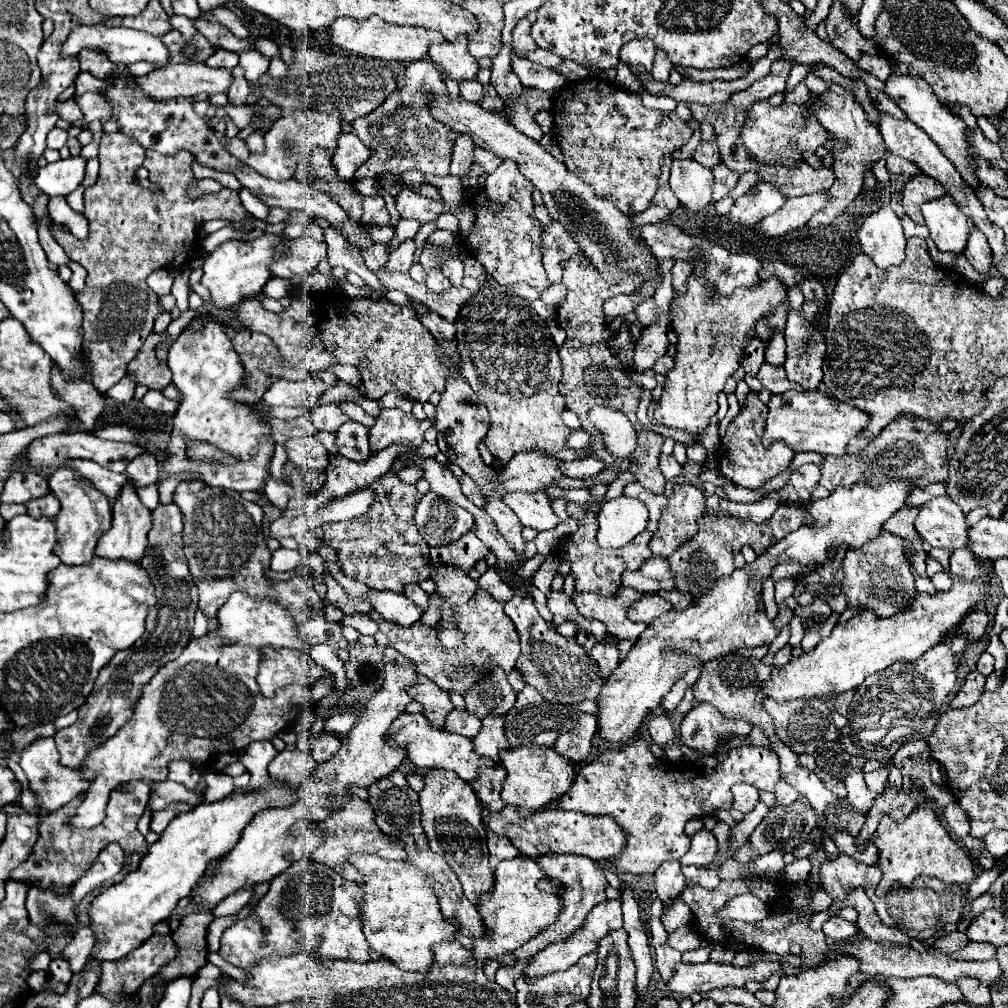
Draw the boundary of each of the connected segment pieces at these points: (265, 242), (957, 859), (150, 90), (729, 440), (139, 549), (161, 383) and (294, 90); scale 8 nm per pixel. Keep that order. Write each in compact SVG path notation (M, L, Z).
M262 235L248 243L222 243L204 261L204 275L200 283L210 291L210 301L218 309L230 309L246 297L254 297L262 291L266 281L272 277L268 265L272 263L272 253L284 243L284 235Z
M930 807L912 811L902 823L892 823L892 819L882 817L874 833L874 845L878 847L878 867L882 871L876 887L876 895L880 897L894 885L908 887L916 877L936 877L944 883L970 883L976 877L970 855L948 835Z
M188 61L152 71L144 77L138 77L136 83L146 95L154 99L192 97L198 93L216 95L228 91L232 73L225 68L210 68L205 63Z
M748 393L746 407L742 413L728 425L726 435L718 447L718 469L720 473L732 481L734 485L746 487L746 489L760 489L768 479L780 475L792 461L794 451L786 443L772 443L770 447L762 445L762 433L764 433L764 419L768 415L766 403L762 403L756 393Z
M128 483L120 497L114 501L112 505L112 527L110 531L106 531L100 541L98 541L98 547L96 547L96 555L98 557L106 557L106 559L128 559L128 561L134 561L138 563L142 557L144 557L144 551L148 547L148 531L152 527L152 519L150 519L150 511L142 505L142 501L138 499L136 495L136 489L132 483Z
M152 333L140 347L140 353L132 359L132 363L128 363L128 375L134 379L136 385L162 391L172 383L168 365L158 361L156 357L156 345L164 343L166 339L168 339L166 333Z
M312 47L296 49L296 59L288 65L288 75L282 79L264 73L258 83L262 99L278 105L282 111L296 111L304 107L316 107L316 111L340 111L344 121L354 121L374 111L388 95L396 91L394 69L378 59L364 59L356 55L322 53Z

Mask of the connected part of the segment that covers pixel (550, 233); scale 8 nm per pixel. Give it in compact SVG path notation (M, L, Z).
M552 221L552 225L542 229L540 249L542 249L542 263L548 273L548 279L555 284L561 283L560 261L582 253L580 247L576 247L576 241L570 237L570 233L558 221Z

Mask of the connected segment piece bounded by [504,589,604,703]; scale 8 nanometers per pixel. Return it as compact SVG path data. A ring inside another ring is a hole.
M514 589L514 597L504 603L504 611L514 621L516 631L520 635L522 653L516 661L516 669L522 675L526 685L532 685L548 701L556 703L560 699L558 695L562 689L566 689L572 683L576 687L578 681L582 681L582 687L586 687L586 693L578 693L578 699L576 699L576 693L572 693L572 701L568 699L568 703L580 703L586 699L596 701L596 697L600 695L600 689L604 685L602 677L600 677L594 661L588 657L586 649L582 645L578 645L578 641L574 637L562 637L556 633L556 629L548 627L548 623L536 611L534 599L530 595L520 595L520 591L516 591L516 589Z

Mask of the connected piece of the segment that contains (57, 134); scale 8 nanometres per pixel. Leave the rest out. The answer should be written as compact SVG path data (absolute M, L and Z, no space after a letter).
M56 127L48 133L48 147L50 149L62 149L66 145L66 141L68 141L68 131L64 131L64 129Z

